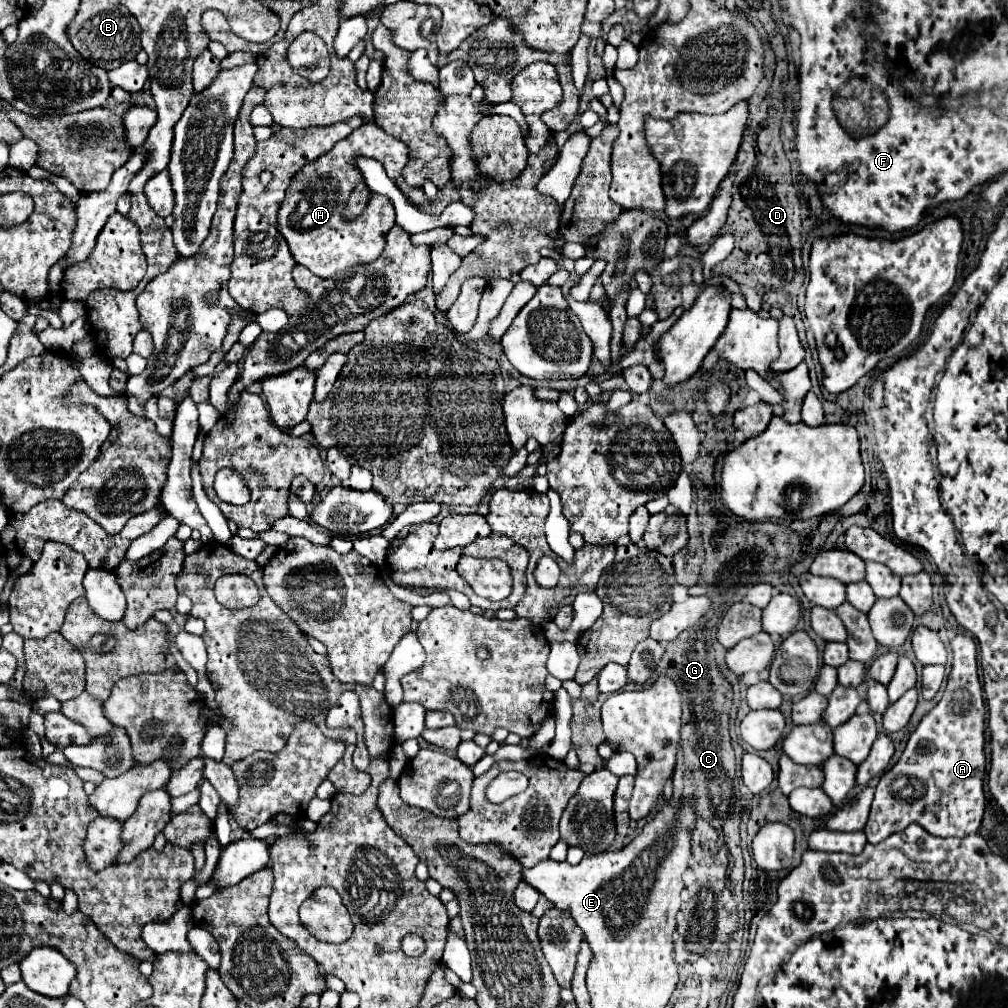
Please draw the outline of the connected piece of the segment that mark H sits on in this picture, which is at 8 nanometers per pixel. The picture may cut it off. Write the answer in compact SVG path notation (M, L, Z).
M375 123L363 125L335 143L331 151L303 165L303 169L299 169L299 173L295 173L291 179L291 187L287 189L279 209L277 225L287 239L295 261L323 279L375 261L385 247L387 231L395 225L393 203L389 197L379 193L371 193L363 215L353 219L343 217L343 207L347 205L351 191L363 181L363 175L355 165L357 157L375 157L375 161L379 161L389 173L389 179L397 181L409 161L409 147L401 139L383 133L383 129L379 129Z

